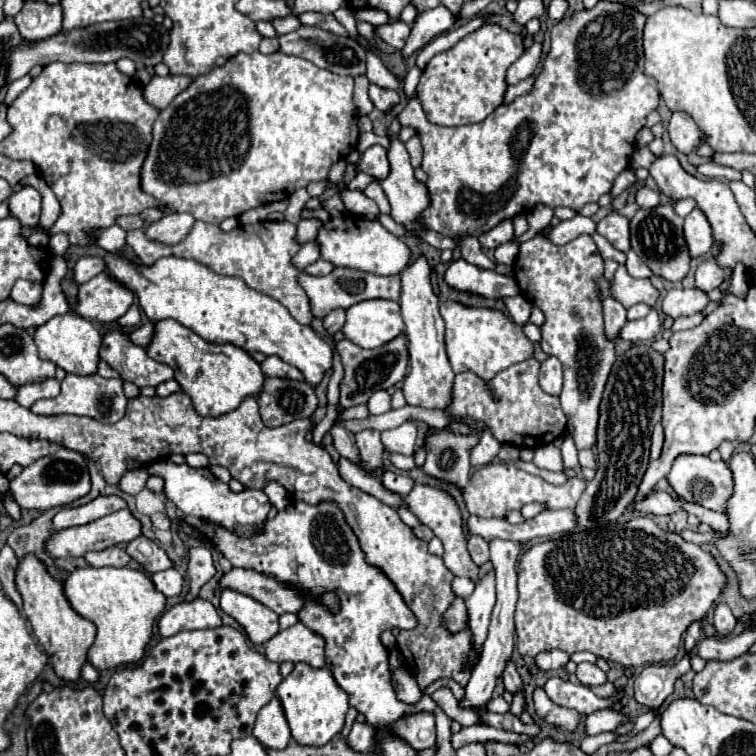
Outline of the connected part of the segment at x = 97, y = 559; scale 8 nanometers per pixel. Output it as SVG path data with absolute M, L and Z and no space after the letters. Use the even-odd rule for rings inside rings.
M108 547L104 551L90 551L84 555L92 567L126 567L130 555L122 547Z

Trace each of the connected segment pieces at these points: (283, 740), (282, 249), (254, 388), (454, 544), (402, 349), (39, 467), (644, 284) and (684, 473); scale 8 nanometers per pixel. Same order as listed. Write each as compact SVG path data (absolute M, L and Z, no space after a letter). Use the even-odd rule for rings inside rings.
M274 697L260 709L252 735L268 749L284 749L288 745L290 727L286 723L284 709L278 697Z
M196 221L192 231L186 235L186 239L182 239L176 245L156 243L148 239L142 229L138 229L138 231L128 231L128 245L136 251L140 263L144 265L152 265L160 257L174 255L180 259L200 259L200 263L210 263L210 269L216 271L218 275L242 277L246 285L250 285L252 289L278 299L290 311L290 315L302 325L310 325L314 315L310 309L308 295L298 283L298 275L300 273L328 275L334 271L334 265L324 259L318 259L316 263L298 271L298 267L292 263L292 257L298 253L300 243L296 241L296 225L288 221L266 221L266 223L260 221L254 225L240 225L228 233L220 231L218 225Z
M172 319L156 323L152 343L148 345L148 355L176 371L176 381L180 383L180 389L192 399L196 413L202 417L220 417L224 413L230 413L246 397L258 397L258 393L262 391L262 369L244 349L230 343L208 343L192 329Z
M414 485L414 489L410 491L410 495L406 495L406 503L408 503L408 509L420 519L420 523L424 523L426 527L430 527L434 531L434 535L442 541L444 545L444 565L458 577L468 577L470 581L478 583L480 581L480 569L478 565L474 565L474 561L470 559L468 555L468 537L464 533L464 527L462 527L462 513L460 513L460 507L458 503L454 501L454 497L450 497L444 489L438 489L438 487L430 487L430 485Z
M400 333L396 339L384 343L376 349L362 349L348 339L338 341L336 347L338 347L338 353L342 357L344 371L346 371L342 385L340 385L340 405L344 409L366 403L372 397L372 391L390 389L406 377L406 371L408 371L408 339L406 339L406 333Z
M66 447L54 449L52 455L42 457L36 463L28 465L14 481L10 481L10 491L14 493L14 501L22 509L36 509L36 511L46 511L50 507L64 507L88 495L90 489L92 485L90 485L90 475L88 475L84 455Z
M624 265L618 267L612 281L606 281L604 277L600 277L596 283L598 283L600 301L604 301L606 297L614 297L626 309L636 303L645 303L654 307L658 301L658 291L652 287L652 283L648 279L630 277Z
M678 455L666 479L680 499L712 511L724 511L726 499L732 495L732 471L724 461L710 461L706 455Z

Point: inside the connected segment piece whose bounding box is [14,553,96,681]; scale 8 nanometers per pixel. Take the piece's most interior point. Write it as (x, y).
(62, 633)

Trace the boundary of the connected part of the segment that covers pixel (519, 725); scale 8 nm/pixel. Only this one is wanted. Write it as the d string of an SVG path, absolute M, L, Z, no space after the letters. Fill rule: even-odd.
M494 713L494 727L504 729L504 731L514 731L514 733L520 733L520 735L530 735L530 737L540 731L538 726L526 725L512 713L504 713L504 715Z

